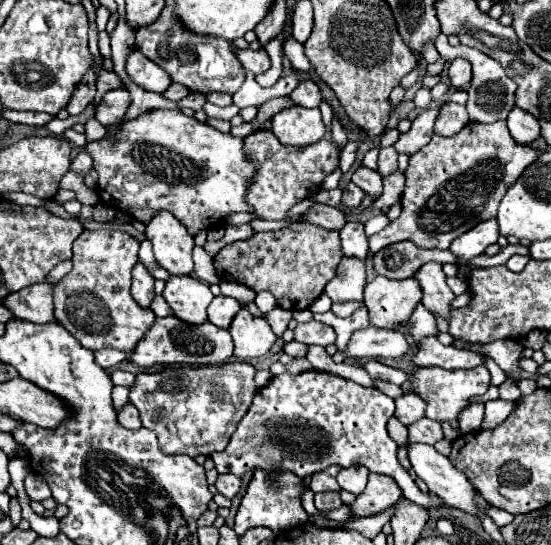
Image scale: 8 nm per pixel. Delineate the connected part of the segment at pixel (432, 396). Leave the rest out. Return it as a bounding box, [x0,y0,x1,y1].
[407,366,489,424]

